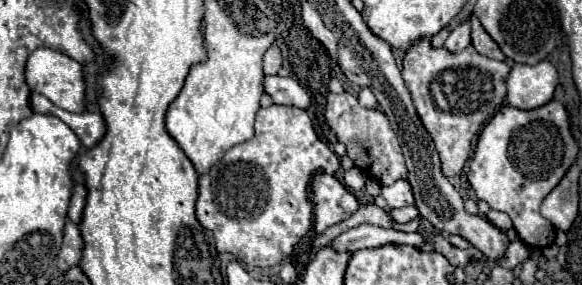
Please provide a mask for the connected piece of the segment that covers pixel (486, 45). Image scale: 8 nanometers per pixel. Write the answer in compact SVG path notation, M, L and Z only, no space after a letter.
M475 16L469 18L471 22L471 44L473 48L483 54L483 56L491 56L493 60L507 60L505 54L499 50L499 46L491 40L491 36L483 30L483 26L479 24L479 20Z

